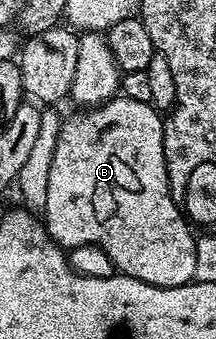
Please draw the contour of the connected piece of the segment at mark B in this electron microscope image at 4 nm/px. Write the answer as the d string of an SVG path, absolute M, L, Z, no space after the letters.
M119 94L112 100L107 100L105 104L87 107L85 110L78 110L78 113L69 120L63 119L62 129L56 142L56 154L52 154L52 171L49 175L48 198L44 209L44 223L46 232L51 236L63 250L69 250L76 246L88 246L95 244L112 258L115 269L123 276L131 276L140 282L148 282L152 286L184 286L194 280L196 274L196 236L188 223L179 201L174 199L170 192L170 183L166 173L166 159L164 158L164 127L163 117L158 108L152 103L144 101L134 101L130 97Z

